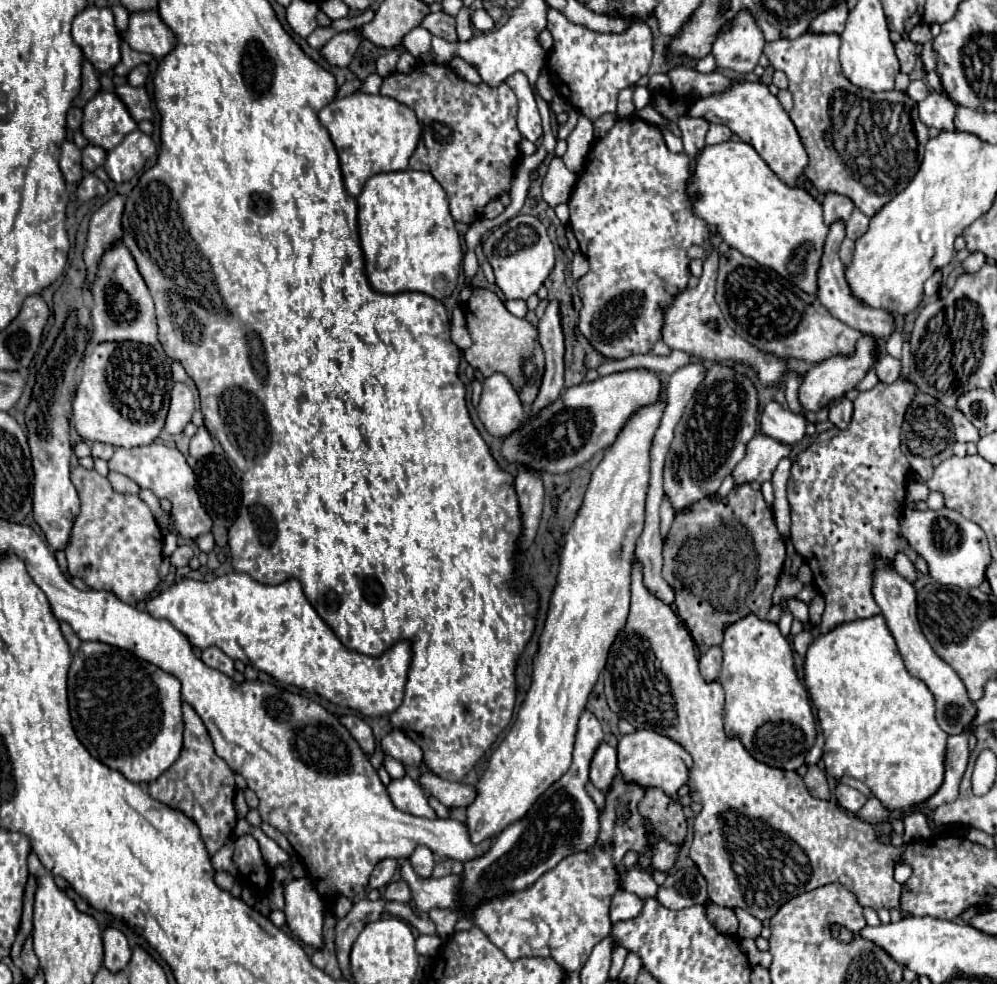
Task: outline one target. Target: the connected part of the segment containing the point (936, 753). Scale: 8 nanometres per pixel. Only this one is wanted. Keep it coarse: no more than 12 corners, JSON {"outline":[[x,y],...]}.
{"outline":[[883,615],[815,633],[825,771],[909,813],[945,777]]}

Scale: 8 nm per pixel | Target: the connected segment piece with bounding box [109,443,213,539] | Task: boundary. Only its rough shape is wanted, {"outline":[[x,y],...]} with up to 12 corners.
{"outline":[[117,447],[109,469],[171,501],[163,535],[197,539],[213,521],[177,447]]}

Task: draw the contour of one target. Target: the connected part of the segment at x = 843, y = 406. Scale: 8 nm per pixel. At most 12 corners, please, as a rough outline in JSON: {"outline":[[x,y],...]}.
{"outline":[[847,397],[829,407],[829,421],[839,429],[851,423],[853,403]]}

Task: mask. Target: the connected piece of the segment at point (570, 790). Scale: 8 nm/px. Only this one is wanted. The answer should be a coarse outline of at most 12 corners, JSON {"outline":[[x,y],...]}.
{"outline":[[579,719],[573,763],[477,859],[461,909],[519,891],[597,839],[585,791],[603,741]]}

